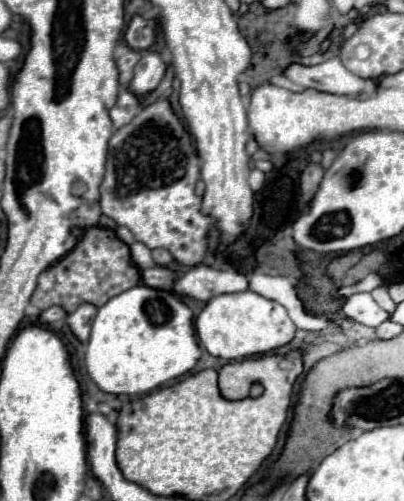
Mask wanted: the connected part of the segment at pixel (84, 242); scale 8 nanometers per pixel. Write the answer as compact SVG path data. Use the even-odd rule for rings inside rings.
M91 226L85 230L79 244L69 254L65 254L59 262L41 272L39 284L31 296L31 304L39 310L59 304L67 312L77 310L77 306L83 302L91 302L99 308L107 304L113 296L137 286L139 282L141 274L139 268L131 262L129 246L121 242L111 228Z

